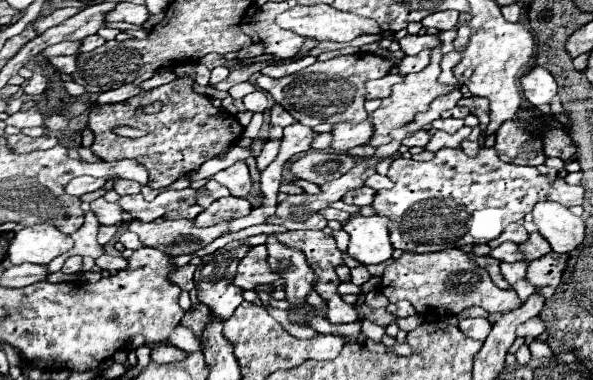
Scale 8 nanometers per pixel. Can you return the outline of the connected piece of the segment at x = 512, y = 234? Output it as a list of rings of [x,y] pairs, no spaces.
[[[510,224],[510,226],[506,226],[506,230],[504,230],[496,240],[492,240],[488,246],[494,248],[494,246],[506,242],[506,240],[512,240],[512,242],[516,242],[516,244],[522,244],[524,240],[528,240],[528,232],[524,230],[522,224]]]

